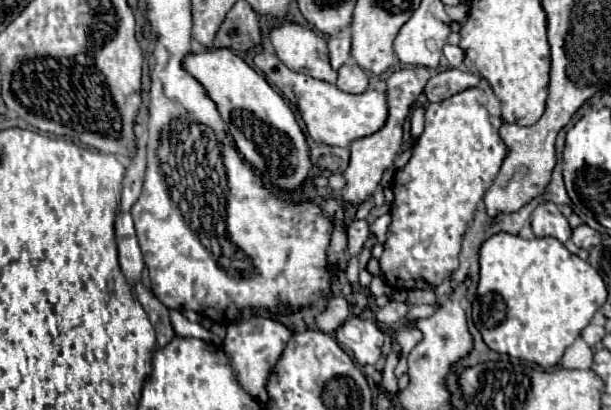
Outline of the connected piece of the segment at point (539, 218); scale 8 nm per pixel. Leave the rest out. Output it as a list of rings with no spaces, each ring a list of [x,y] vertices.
[[[542,202],[532,212],[532,230],[538,238],[552,236],[560,242],[566,242],[572,234],[568,220],[562,216],[560,208],[554,202]]]

